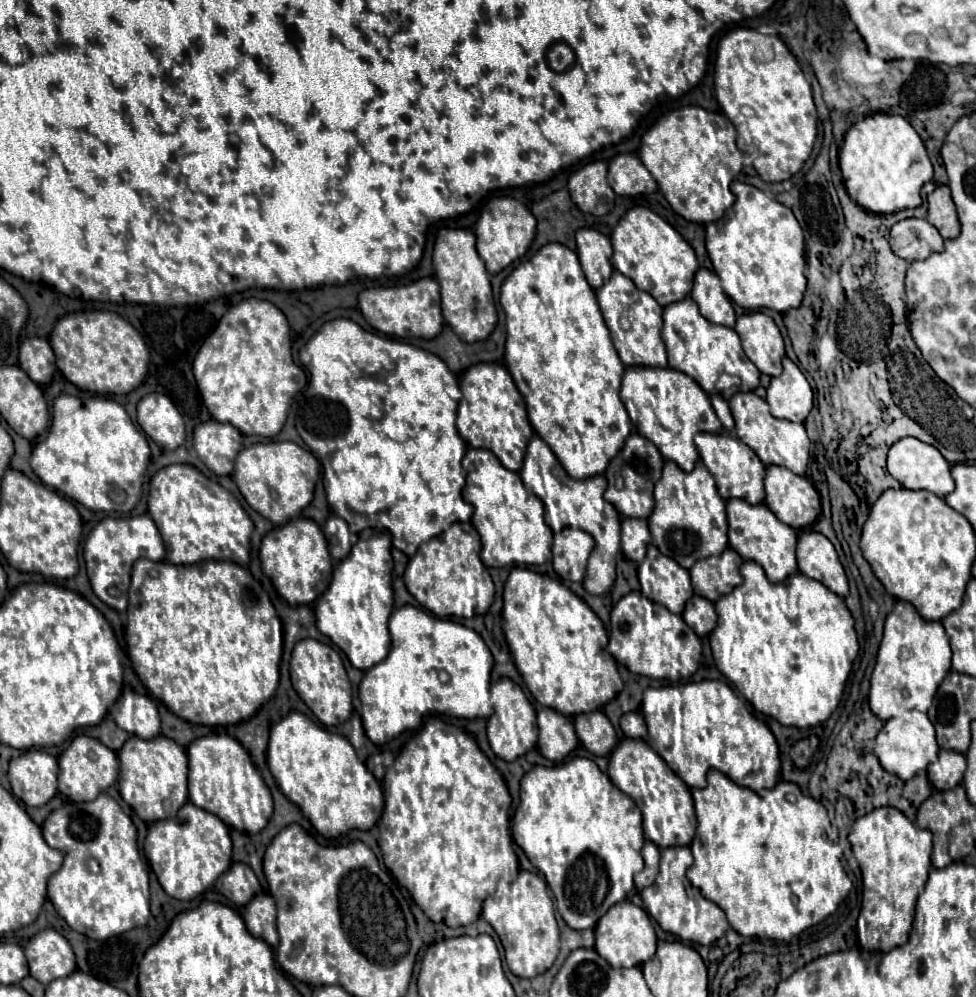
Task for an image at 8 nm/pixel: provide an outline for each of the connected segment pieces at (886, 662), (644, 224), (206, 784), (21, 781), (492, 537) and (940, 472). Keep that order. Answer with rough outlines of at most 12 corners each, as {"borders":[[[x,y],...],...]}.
{"borders":[[[899,600],[871,676],[885,722],[927,712],[951,670],[941,622]],[[653,210],[613,228],[613,268],[661,306],[689,296],[699,268]],[[229,734],[193,740],[189,802],[247,834],[273,798]],[[27,750],[9,762],[13,794],[43,806],[57,792],[57,758]],[[469,448],[463,500],[483,564],[537,566],[553,530],[541,498]],[[917,438],[889,448],[887,468],[909,490],[945,498],[949,462]]]}

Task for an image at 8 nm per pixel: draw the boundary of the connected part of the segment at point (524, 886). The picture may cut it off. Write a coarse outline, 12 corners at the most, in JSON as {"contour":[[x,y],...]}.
{"contour":[[521,870],[481,904],[515,976],[559,954],[549,886]]}

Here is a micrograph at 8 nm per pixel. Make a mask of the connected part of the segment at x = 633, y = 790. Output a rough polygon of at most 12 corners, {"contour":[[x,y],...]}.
{"contour":[[625,738],[607,774],[661,848],[691,844],[691,790],[645,740]]}

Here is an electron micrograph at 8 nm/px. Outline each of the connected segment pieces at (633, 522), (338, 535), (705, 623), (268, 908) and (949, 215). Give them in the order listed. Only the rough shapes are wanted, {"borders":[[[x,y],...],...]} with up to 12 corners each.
{"borders":[[[623,518],[621,550],[641,562],[651,544],[643,518]],[[329,516],[323,526],[333,560],[343,560],[357,542],[345,520]],[[697,594],[681,616],[707,636],[717,622],[713,602]],[[257,894],[243,910],[253,936],[279,942],[271,894]],[[947,186],[927,196],[927,220],[943,238],[959,236]]]}

